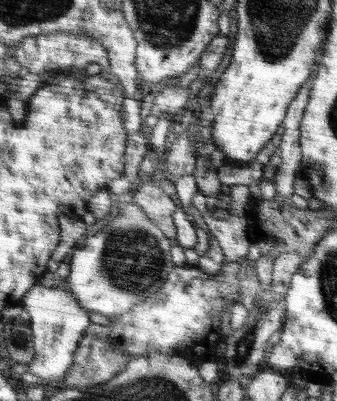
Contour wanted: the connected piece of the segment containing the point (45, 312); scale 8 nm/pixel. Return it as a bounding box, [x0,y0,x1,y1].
[21,278,90,382]

